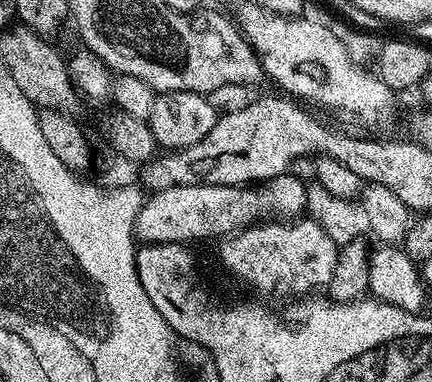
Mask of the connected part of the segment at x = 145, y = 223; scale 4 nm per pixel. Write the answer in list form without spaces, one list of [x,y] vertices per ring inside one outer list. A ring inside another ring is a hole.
[[[294,174],[277,176],[274,180],[266,180],[256,186],[240,184],[180,184],[164,188],[161,192],[153,192],[145,204],[137,209],[135,236],[138,241],[147,244],[185,244],[189,240],[209,240],[212,236],[224,238],[230,232],[258,223],[259,218],[297,218],[302,215],[305,203],[309,200],[309,192],[305,184]]]

